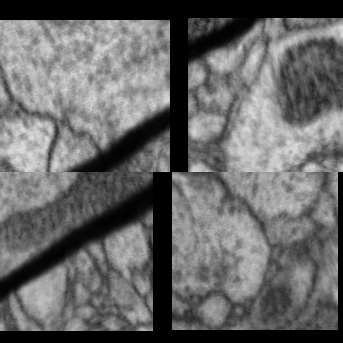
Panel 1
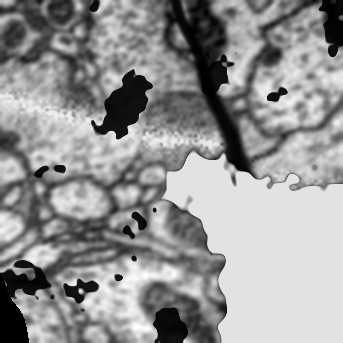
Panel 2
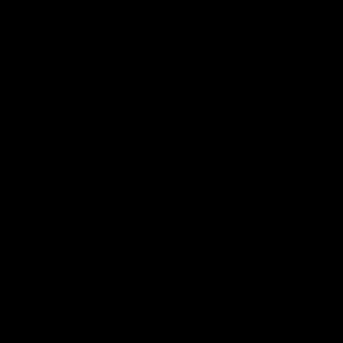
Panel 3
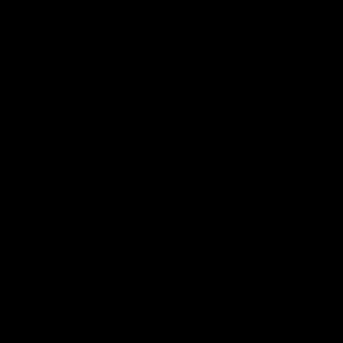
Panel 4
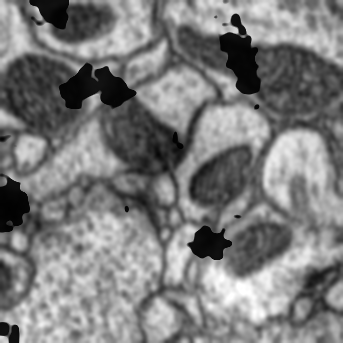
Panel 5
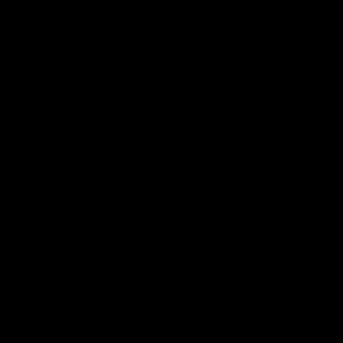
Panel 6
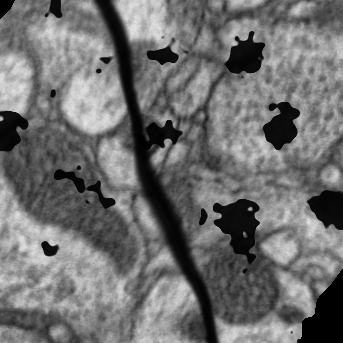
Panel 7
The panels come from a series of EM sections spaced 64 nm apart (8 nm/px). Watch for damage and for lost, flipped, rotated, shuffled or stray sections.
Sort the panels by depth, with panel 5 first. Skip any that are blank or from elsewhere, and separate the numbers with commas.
5, 7, 2, 1

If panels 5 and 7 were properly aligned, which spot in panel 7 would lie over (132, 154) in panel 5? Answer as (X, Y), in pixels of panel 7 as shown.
(177, 196)

